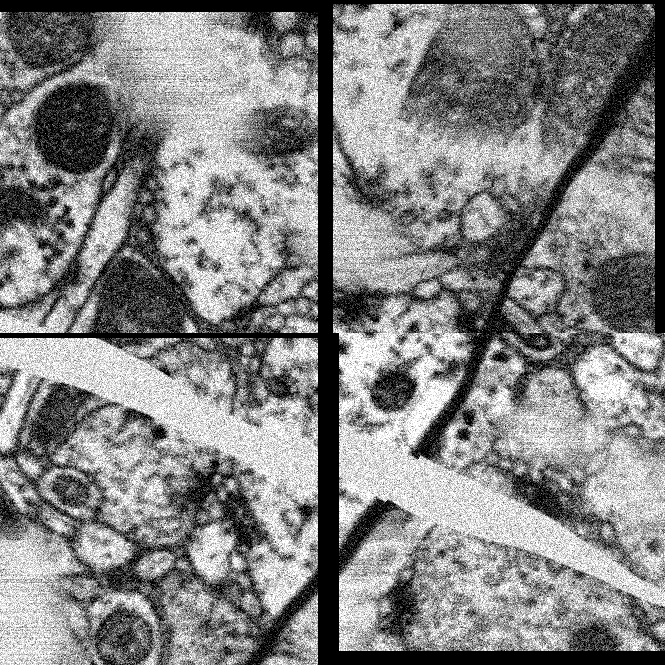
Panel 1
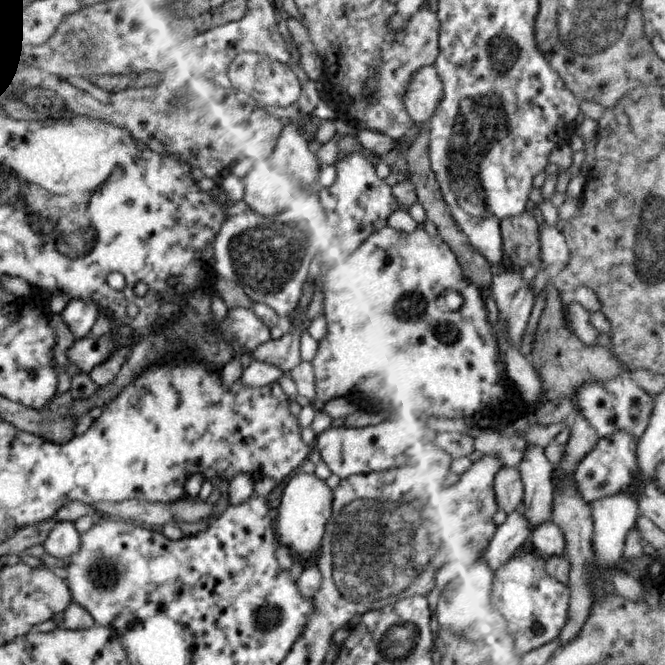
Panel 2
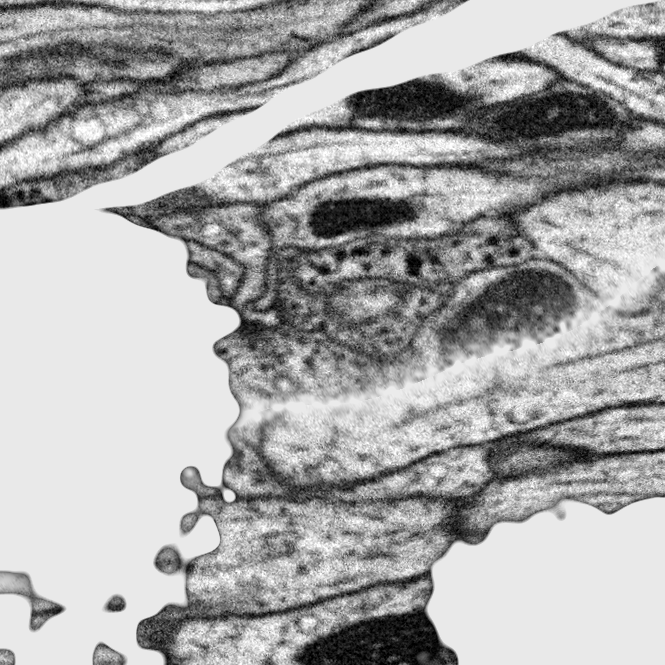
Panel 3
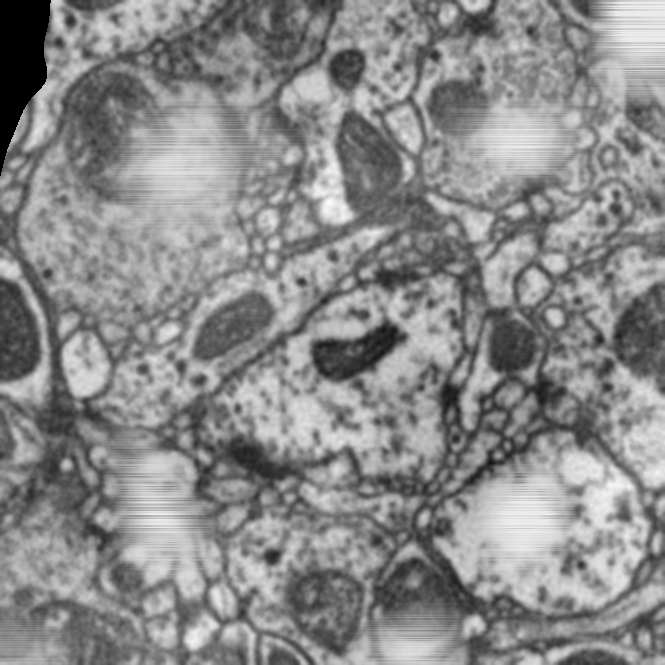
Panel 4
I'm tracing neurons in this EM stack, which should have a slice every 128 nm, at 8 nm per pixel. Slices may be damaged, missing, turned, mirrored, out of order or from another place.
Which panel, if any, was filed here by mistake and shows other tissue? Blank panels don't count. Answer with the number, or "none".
3

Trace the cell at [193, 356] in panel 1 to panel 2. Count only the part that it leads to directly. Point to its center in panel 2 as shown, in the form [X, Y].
[388, 532]

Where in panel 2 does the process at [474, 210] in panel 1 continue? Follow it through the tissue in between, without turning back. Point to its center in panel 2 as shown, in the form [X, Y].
[266, 192]

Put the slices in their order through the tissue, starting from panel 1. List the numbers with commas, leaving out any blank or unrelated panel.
1, 4, 2

